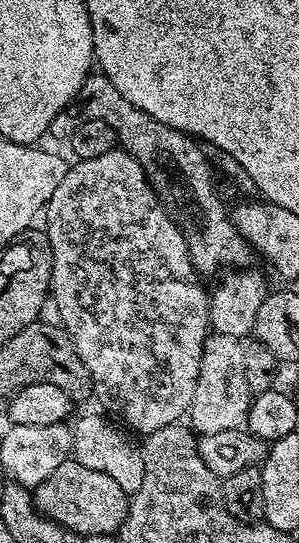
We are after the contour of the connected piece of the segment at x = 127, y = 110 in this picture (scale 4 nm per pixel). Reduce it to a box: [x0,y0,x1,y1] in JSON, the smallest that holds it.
[48,74,251,278]

